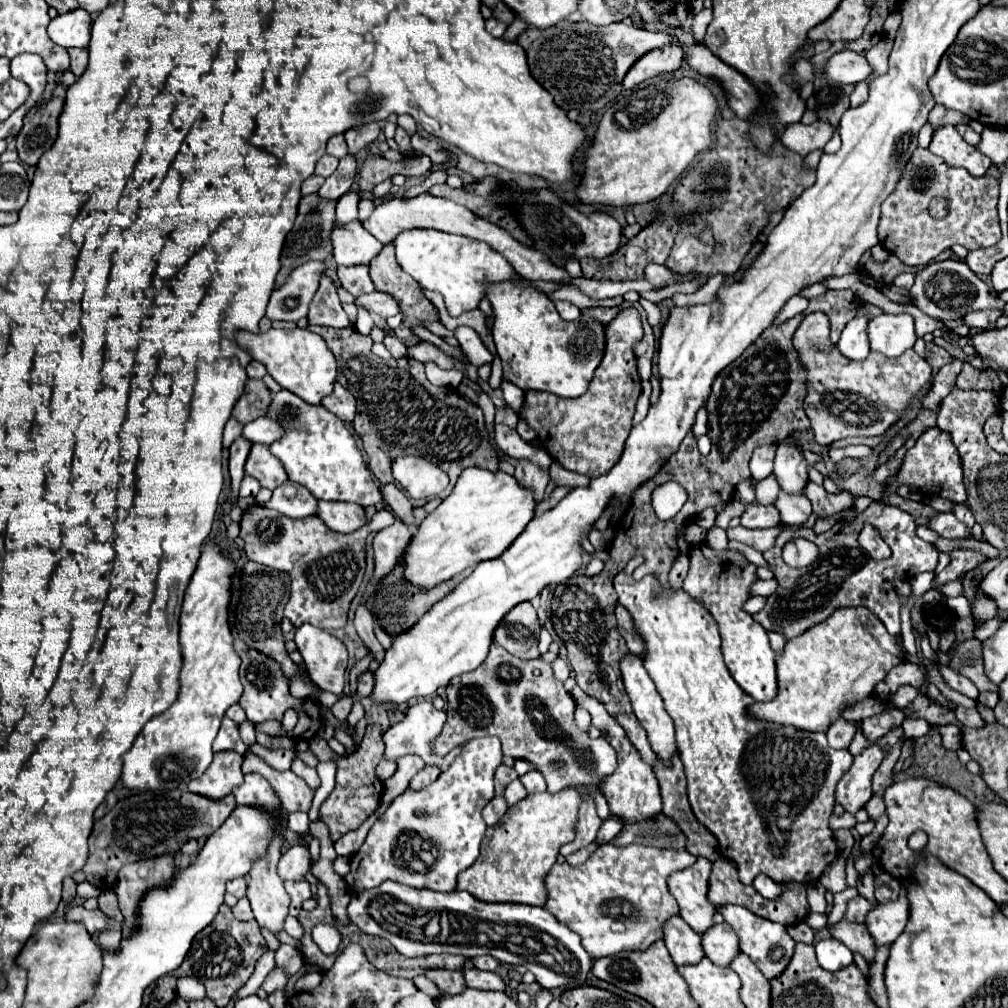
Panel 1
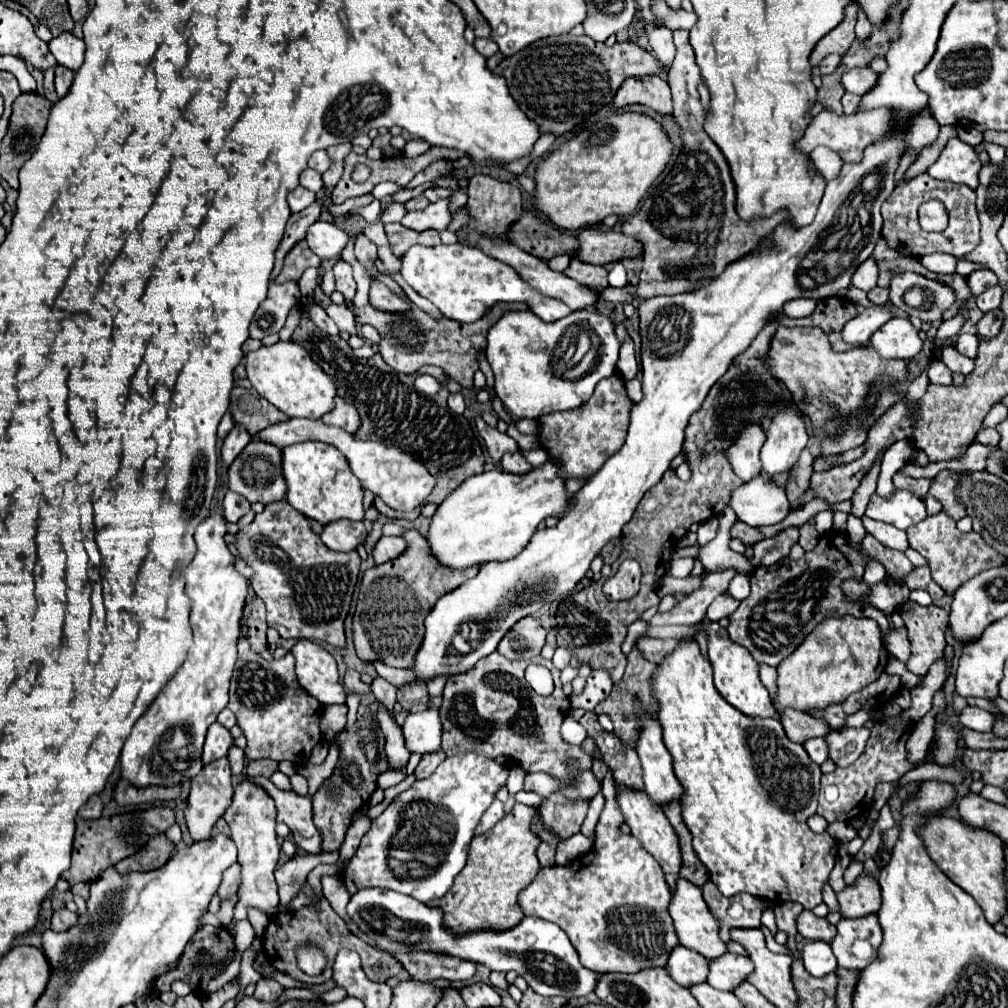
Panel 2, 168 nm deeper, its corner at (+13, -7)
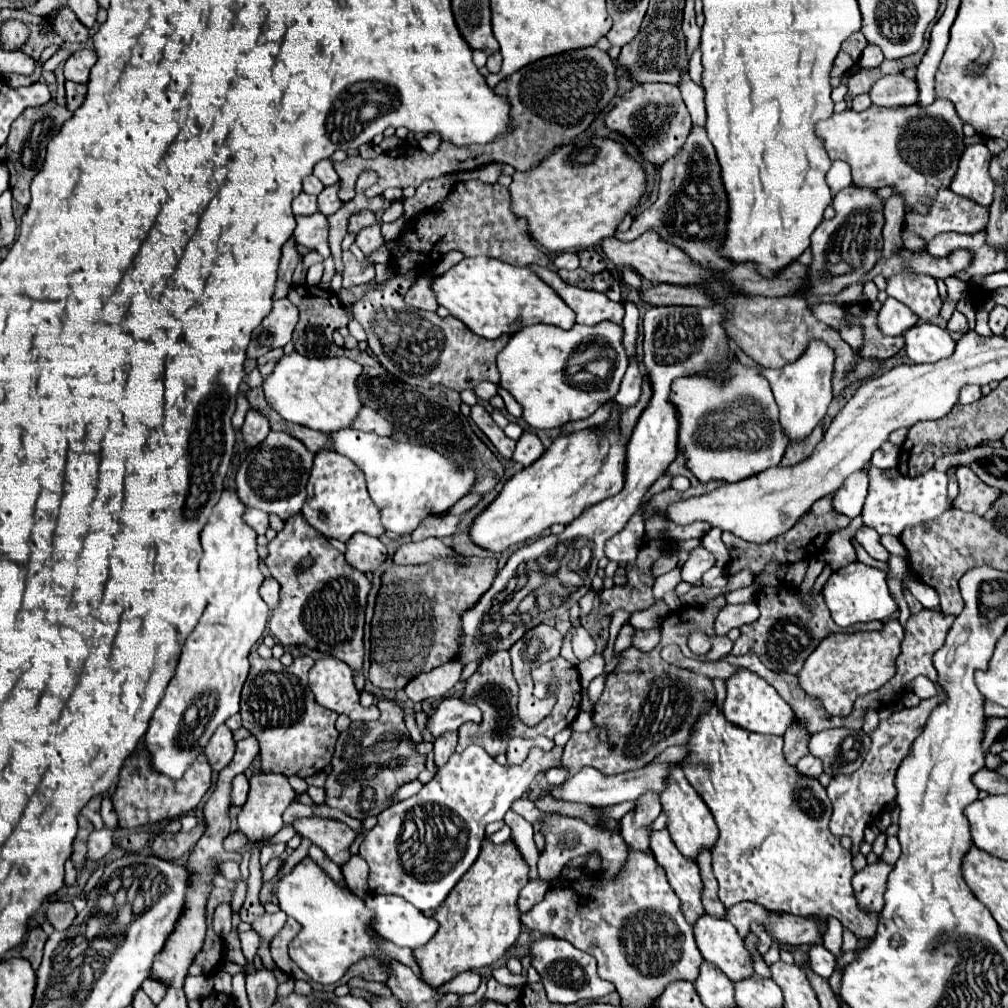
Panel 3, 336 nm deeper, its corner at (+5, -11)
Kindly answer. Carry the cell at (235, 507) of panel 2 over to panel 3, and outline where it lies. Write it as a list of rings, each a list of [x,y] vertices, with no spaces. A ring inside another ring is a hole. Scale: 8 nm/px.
[[[245,507],[245,513],[243,513],[243,521],[253,527],[259,535],[265,535],[267,527],[269,527],[269,521],[267,521],[267,513],[259,511],[259,509],[253,509],[253,507]]]

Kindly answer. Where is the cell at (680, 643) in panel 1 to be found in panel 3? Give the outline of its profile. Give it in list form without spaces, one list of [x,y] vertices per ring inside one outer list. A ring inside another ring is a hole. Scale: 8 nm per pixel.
[[[711,701],[695,719],[687,749],[689,753],[683,759],[683,773],[707,803],[719,827],[719,839],[715,841],[711,853],[721,903],[731,907],[741,901],[753,901],[777,913],[819,915],[823,917],[823,923],[829,915],[833,915],[859,939],[873,937],[877,931],[877,915],[865,913],[857,907],[851,887],[851,877],[855,875],[851,853],[843,849],[839,837],[829,831],[831,801],[825,787],[817,779],[801,775],[787,763],[783,753],[783,737],[745,731],[743,727],[727,721],[717,703]]]

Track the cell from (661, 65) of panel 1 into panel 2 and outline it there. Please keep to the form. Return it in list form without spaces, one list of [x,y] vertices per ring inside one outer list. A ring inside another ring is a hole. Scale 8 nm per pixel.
[[[631,77],[631,79],[627,79],[619,87],[619,91],[613,99],[613,105],[619,109],[625,105],[633,105],[633,103],[647,105],[661,115],[673,115],[671,91],[669,91],[667,81],[661,77],[647,77],[647,79]]]

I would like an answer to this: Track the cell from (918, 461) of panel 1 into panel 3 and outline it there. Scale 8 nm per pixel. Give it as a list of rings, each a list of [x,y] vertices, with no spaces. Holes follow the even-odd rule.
[[[959,467],[959,495],[953,501],[953,507],[977,515],[985,515],[991,503],[997,499],[999,489],[983,483],[971,467]],[[991,497],[991,501],[989,501]]]

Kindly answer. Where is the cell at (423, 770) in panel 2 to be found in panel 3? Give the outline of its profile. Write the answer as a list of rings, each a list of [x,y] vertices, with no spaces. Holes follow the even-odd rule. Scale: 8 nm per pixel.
[[[449,731],[447,735],[441,735],[439,739],[435,739],[435,749],[433,749],[433,757],[435,757],[435,765],[441,769],[449,757],[455,753],[457,747],[457,733]]]

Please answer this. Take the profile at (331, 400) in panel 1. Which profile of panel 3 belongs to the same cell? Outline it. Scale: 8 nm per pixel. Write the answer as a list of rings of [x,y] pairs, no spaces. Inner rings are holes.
[[[361,407],[355,421],[351,423],[353,429],[359,429],[359,431],[371,431],[375,435],[389,435],[391,433],[391,427],[389,423],[377,413],[377,411],[371,411],[369,407]]]

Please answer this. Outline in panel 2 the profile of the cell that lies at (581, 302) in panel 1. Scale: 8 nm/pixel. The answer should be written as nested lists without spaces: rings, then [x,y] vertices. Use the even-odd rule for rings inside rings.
[[[525,303],[495,305],[483,319],[475,323],[455,323],[453,319],[447,319],[447,317],[435,319],[427,315],[425,311],[421,311],[419,307],[413,307],[409,311],[389,313],[389,311],[379,311],[371,305],[365,305],[365,307],[353,307],[353,313],[355,313],[357,323],[361,325],[367,323],[381,333],[381,341],[377,343],[377,347],[379,347],[383,361],[391,369],[411,375],[411,373],[417,373],[423,365],[437,365],[461,387],[471,389],[473,375],[479,369],[477,357],[487,347],[487,331],[493,323],[497,323],[503,317],[503,313],[509,311],[509,307],[519,307],[519,311],[527,309]]]

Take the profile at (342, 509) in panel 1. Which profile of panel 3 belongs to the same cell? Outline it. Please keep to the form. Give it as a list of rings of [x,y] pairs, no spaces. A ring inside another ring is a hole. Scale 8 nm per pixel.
[[[355,533],[347,543],[345,559],[361,573],[375,571],[387,557],[387,549],[379,537]]]

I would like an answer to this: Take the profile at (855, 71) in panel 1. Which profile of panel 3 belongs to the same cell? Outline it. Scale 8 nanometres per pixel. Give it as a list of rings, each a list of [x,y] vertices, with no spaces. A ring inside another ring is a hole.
[[[901,73],[881,77],[869,91],[871,101],[881,107],[891,105],[913,105],[917,103],[915,79],[907,79]]]

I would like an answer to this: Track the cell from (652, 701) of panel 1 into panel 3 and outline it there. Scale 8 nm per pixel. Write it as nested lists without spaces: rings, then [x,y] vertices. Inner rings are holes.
[[[677,765],[671,767],[671,771],[667,775],[665,789],[661,791],[661,807],[663,807],[663,813],[667,815],[667,831],[669,831],[671,839],[675,841],[677,849],[685,857],[695,859],[699,849],[711,849],[713,847],[715,837],[719,835],[715,819],[713,819],[711,811],[705,807],[699,793],[691,787],[691,783],[685,779],[683,771]]]

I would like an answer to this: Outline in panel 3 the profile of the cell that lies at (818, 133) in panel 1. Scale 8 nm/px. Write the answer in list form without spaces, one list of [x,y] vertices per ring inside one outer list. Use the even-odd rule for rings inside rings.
[[[935,99],[935,103],[921,107],[921,105],[907,105],[907,107],[877,107],[871,105],[863,113],[843,111],[833,113],[829,119],[817,123],[819,137],[825,139],[825,147],[831,159],[847,161],[853,169],[855,185],[875,187],[881,189],[885,185],[893,185],[895,191],[905,195],[905,207],[925,211],[927,199],[935,197],[939,187],[947,187],[951,177],[957,171],[957,161],[961,159],[965,145],[963,145],[963,125],[955,115],[955,107],[947,99]]]

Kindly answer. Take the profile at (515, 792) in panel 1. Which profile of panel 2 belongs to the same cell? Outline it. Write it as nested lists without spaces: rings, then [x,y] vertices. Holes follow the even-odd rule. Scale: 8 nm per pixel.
[[[519,791],[519,793],[515,795],[515,801],[539,809],[539,807],[545,803],[545,797],[539,797],[539,795],[535,795],[535,793],[527,793],[527,791]]]

